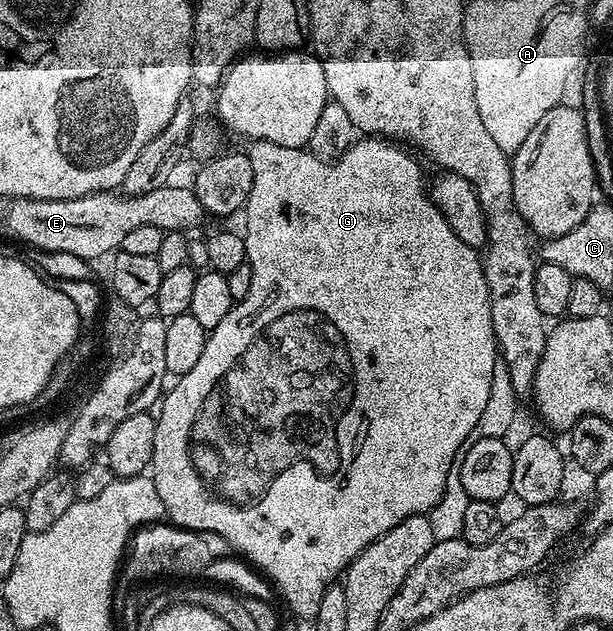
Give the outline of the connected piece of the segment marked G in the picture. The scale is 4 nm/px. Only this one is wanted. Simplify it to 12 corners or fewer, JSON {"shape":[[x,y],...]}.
{"shape":[[253,141],[165,515],[293,613],[443,496],[481,255],[403,145]]}

